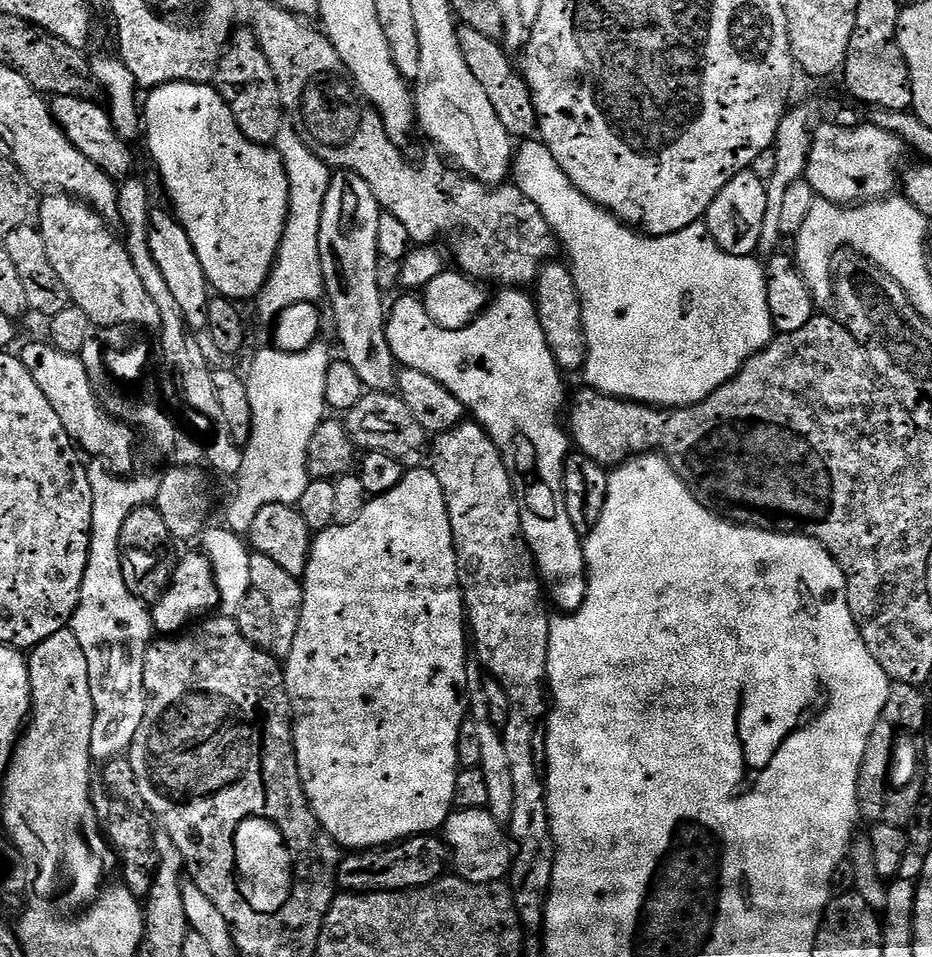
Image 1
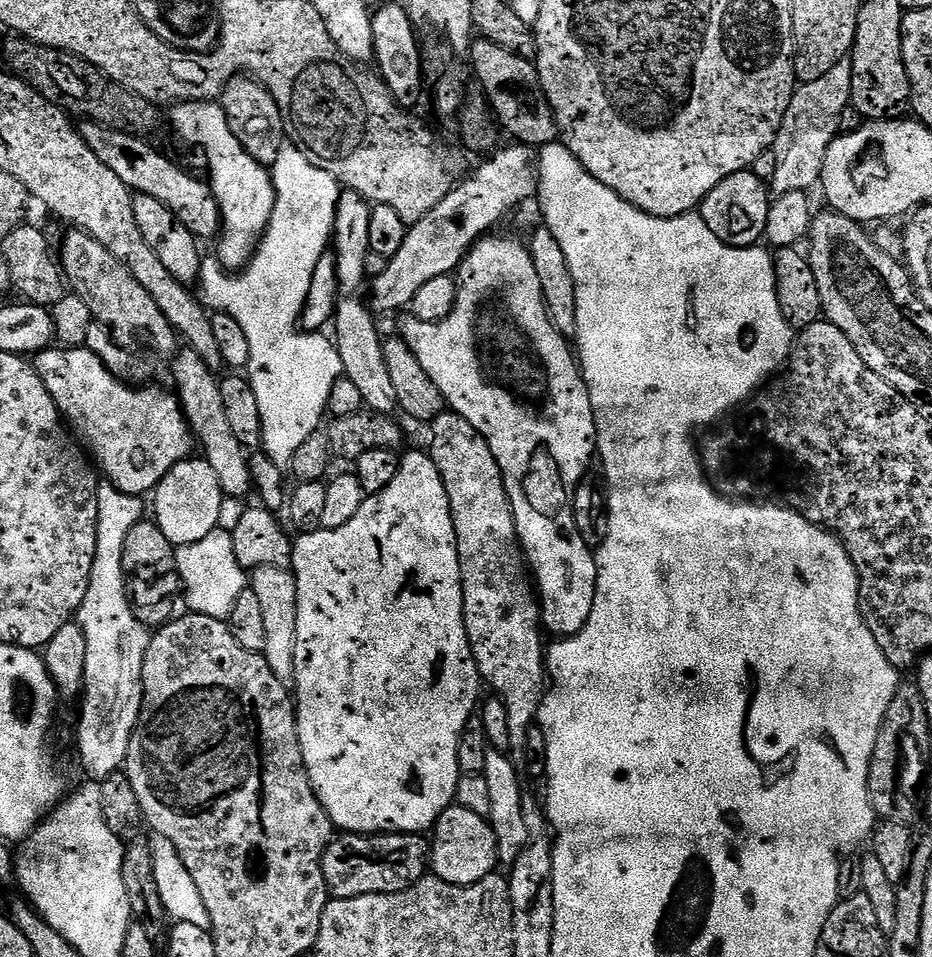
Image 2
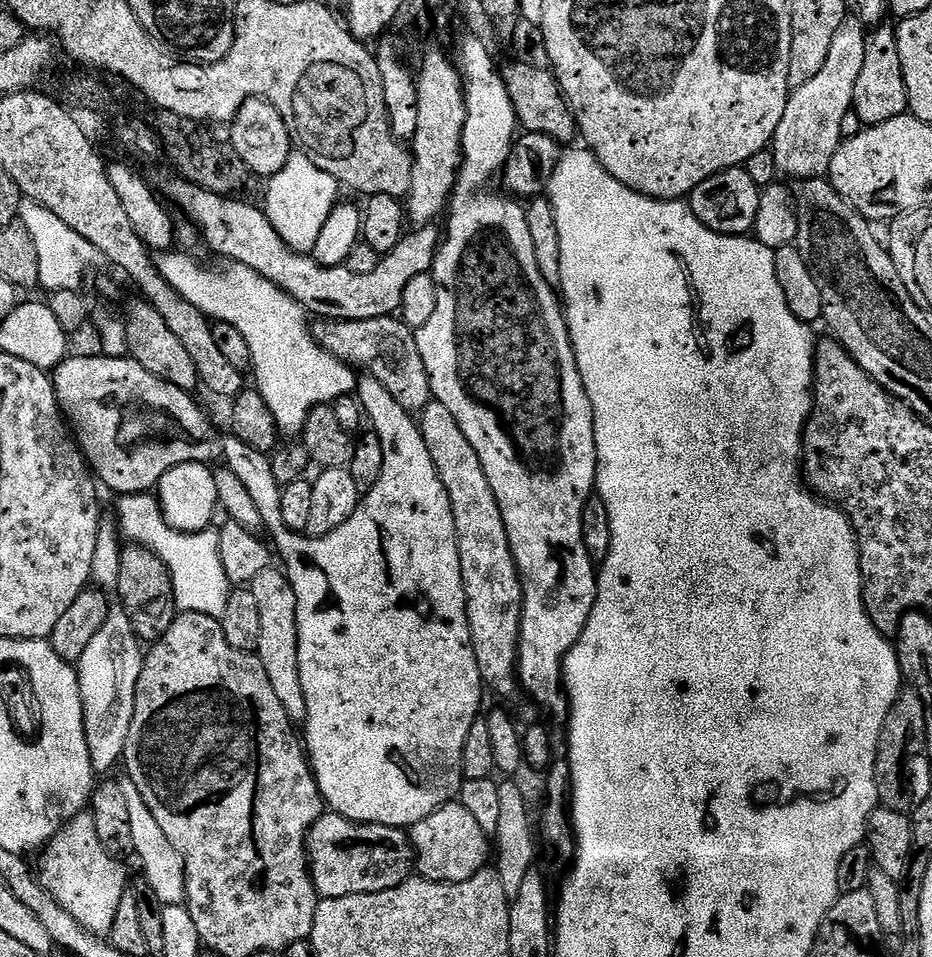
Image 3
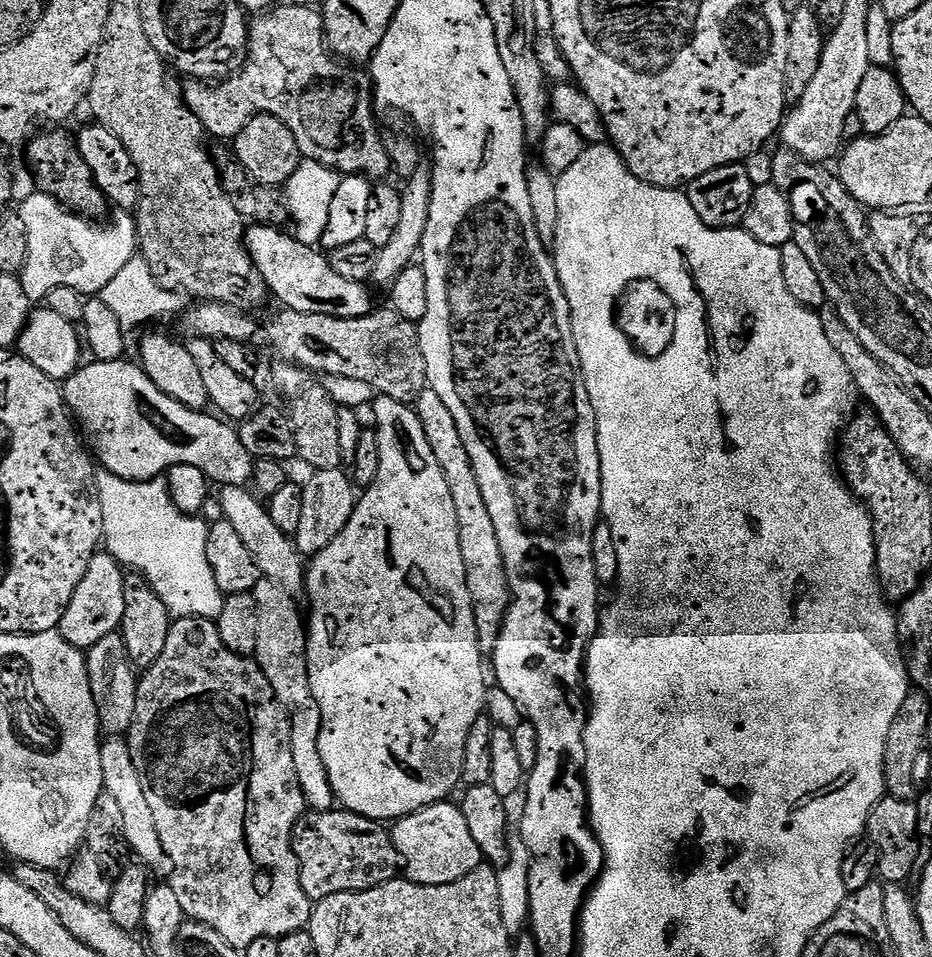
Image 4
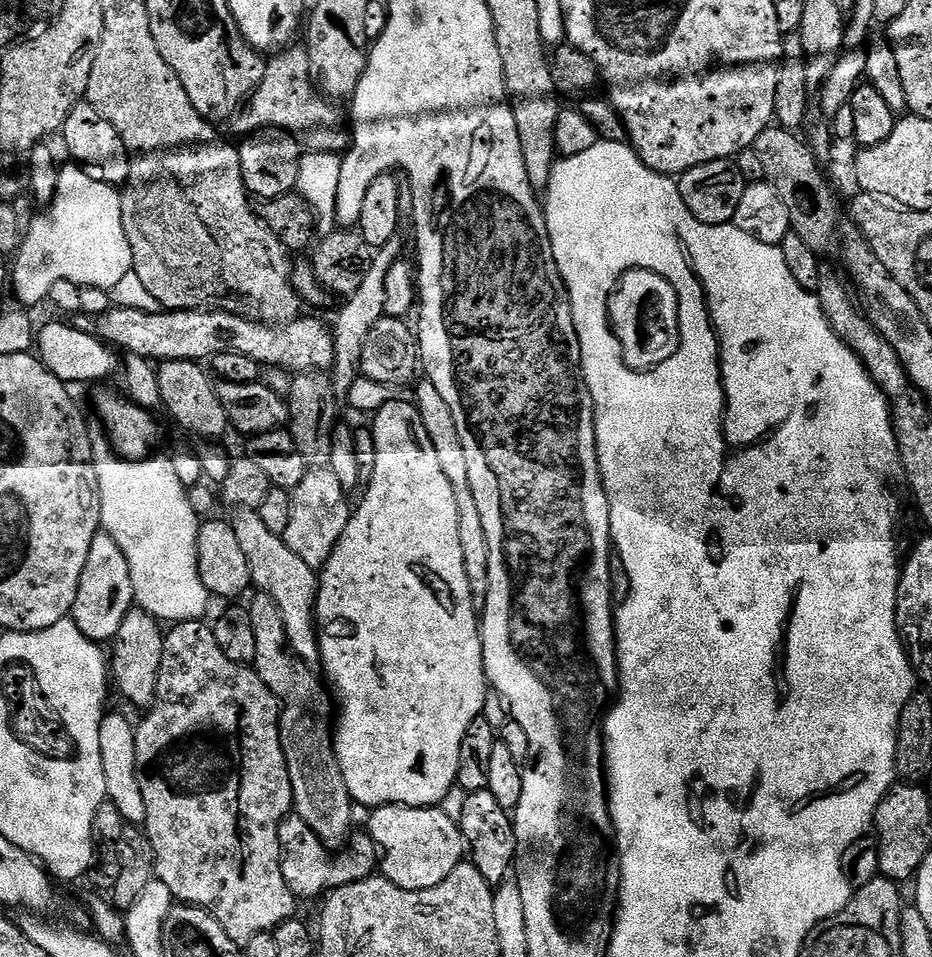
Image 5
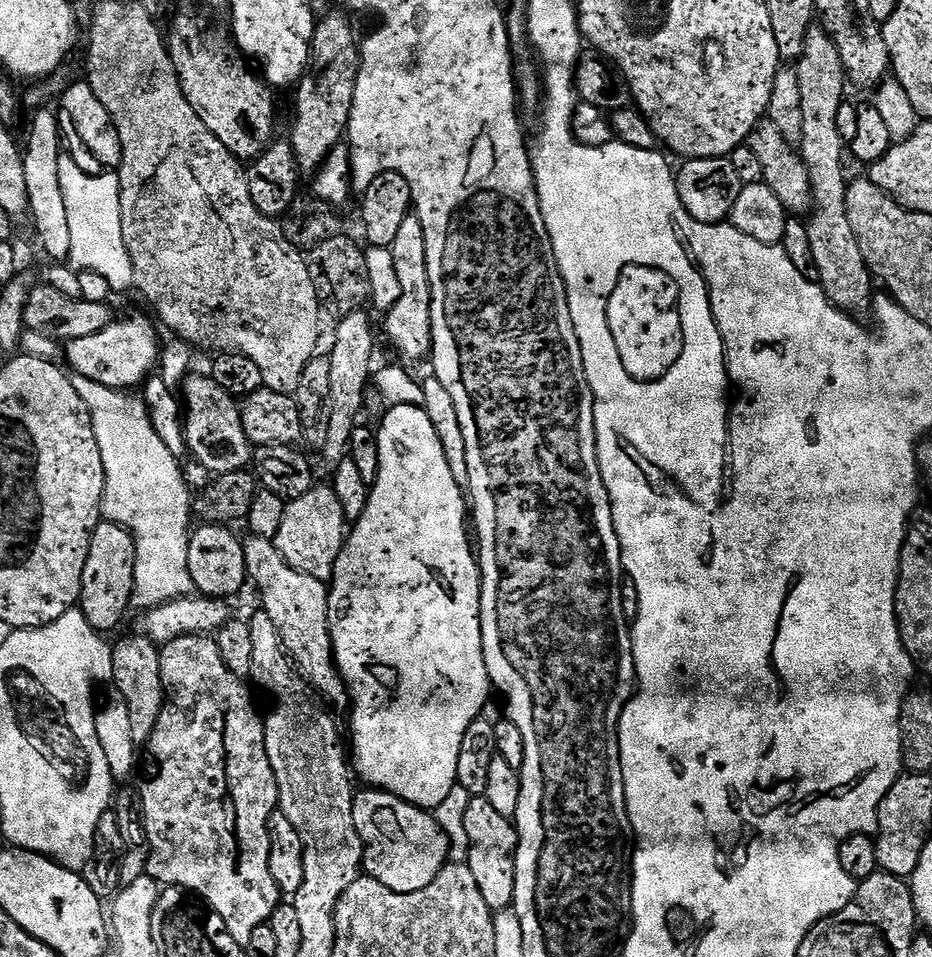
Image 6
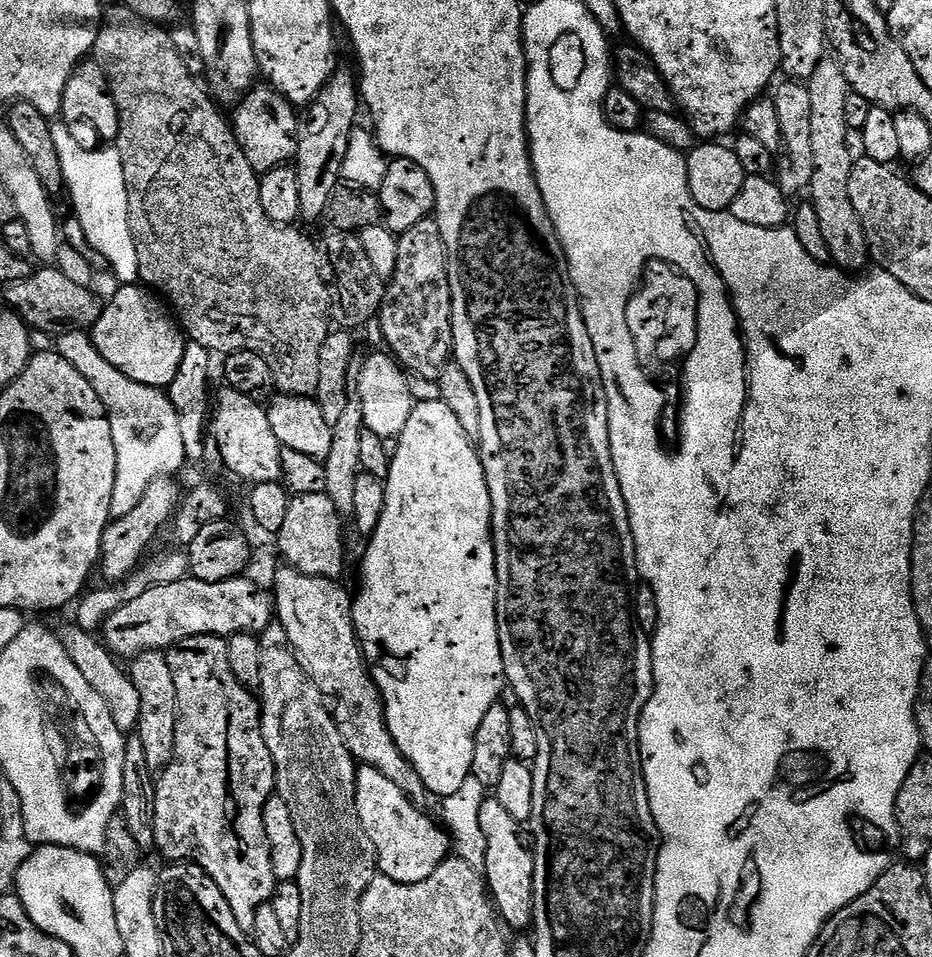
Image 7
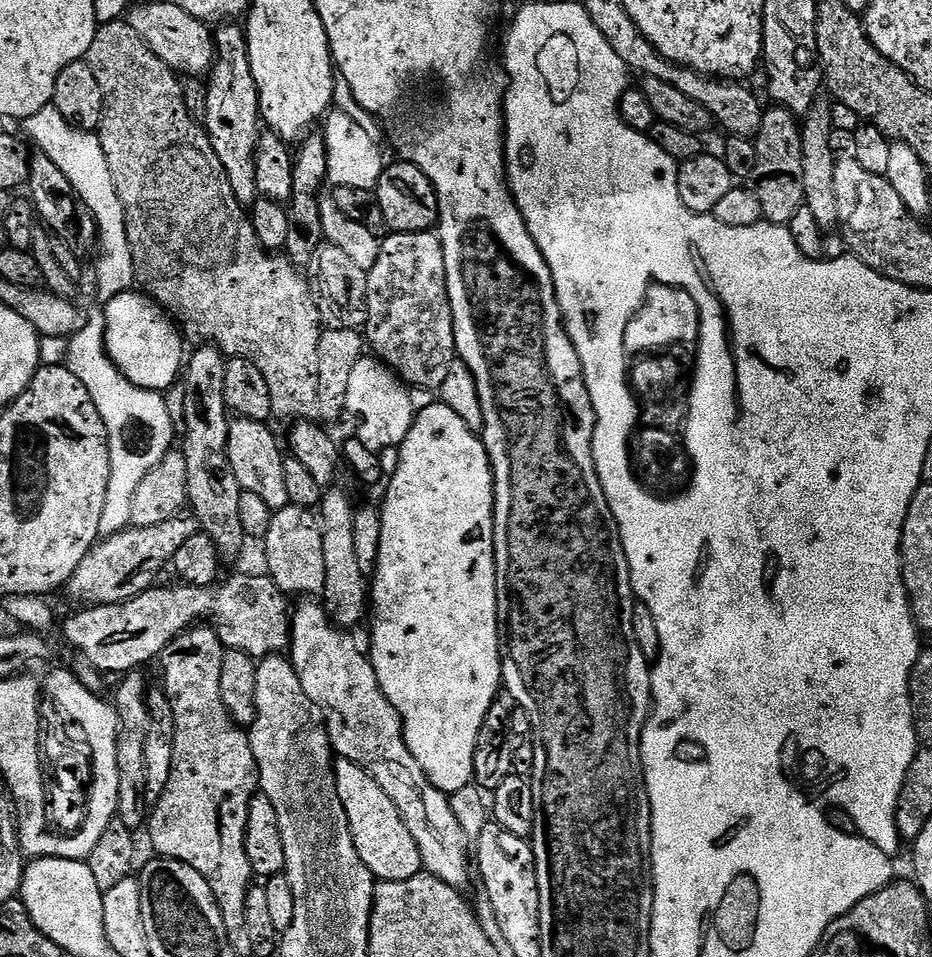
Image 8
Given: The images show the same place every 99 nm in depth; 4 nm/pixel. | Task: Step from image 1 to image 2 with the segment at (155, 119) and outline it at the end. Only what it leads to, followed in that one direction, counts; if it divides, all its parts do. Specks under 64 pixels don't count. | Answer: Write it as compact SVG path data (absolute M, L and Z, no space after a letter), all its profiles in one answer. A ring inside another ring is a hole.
M186 100L173 108L176 109L172 112L172 128L177 138L184 144L197 144L208 159L207 179L220 207L222 221L222 231L218 236L218 259L225 269L243 269L255 256L274 210L276 191L272 185L272 173L265 165L250 158L246 150L242 150L242 142L238 142L232 133L229 113L219 103L211 100Z

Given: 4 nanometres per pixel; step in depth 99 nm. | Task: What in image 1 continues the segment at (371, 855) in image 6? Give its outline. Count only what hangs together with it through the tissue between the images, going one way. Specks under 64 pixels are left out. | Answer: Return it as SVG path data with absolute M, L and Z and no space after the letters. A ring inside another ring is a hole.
M462 808L453 810L448 816L442 829L442 839L448 846L451 867L455 875L462 880L468 880L471 884L491 884L505 879L507 872L511 873L514 868L514 845L501 821L492 817L487 808Z

